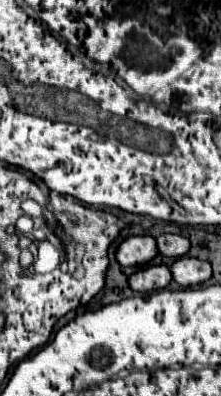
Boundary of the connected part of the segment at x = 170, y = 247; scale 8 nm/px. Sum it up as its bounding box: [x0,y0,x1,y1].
[155,235,189,257]

